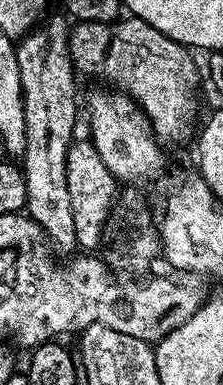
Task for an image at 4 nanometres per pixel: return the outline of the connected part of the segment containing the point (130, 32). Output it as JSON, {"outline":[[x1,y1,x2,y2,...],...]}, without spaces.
{"outline":[[136,17,122,18,116,24,117,31,113,31,113,23,78,22,76,26,69,33,69,56,80,74,82,71,85,75,106,75,114,88,123,89,145,112,158,140,168,144,194,138,197,63,189,56,190,48,171,41,171,37]]}

